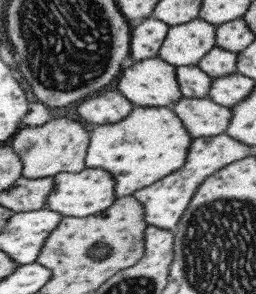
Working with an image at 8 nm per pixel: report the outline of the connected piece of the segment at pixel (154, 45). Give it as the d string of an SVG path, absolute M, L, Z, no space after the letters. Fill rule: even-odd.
M151 16L133 23L131 43L129 43L131 59L139 61L139 59L155 57L167 30L168 25L166 23Z

